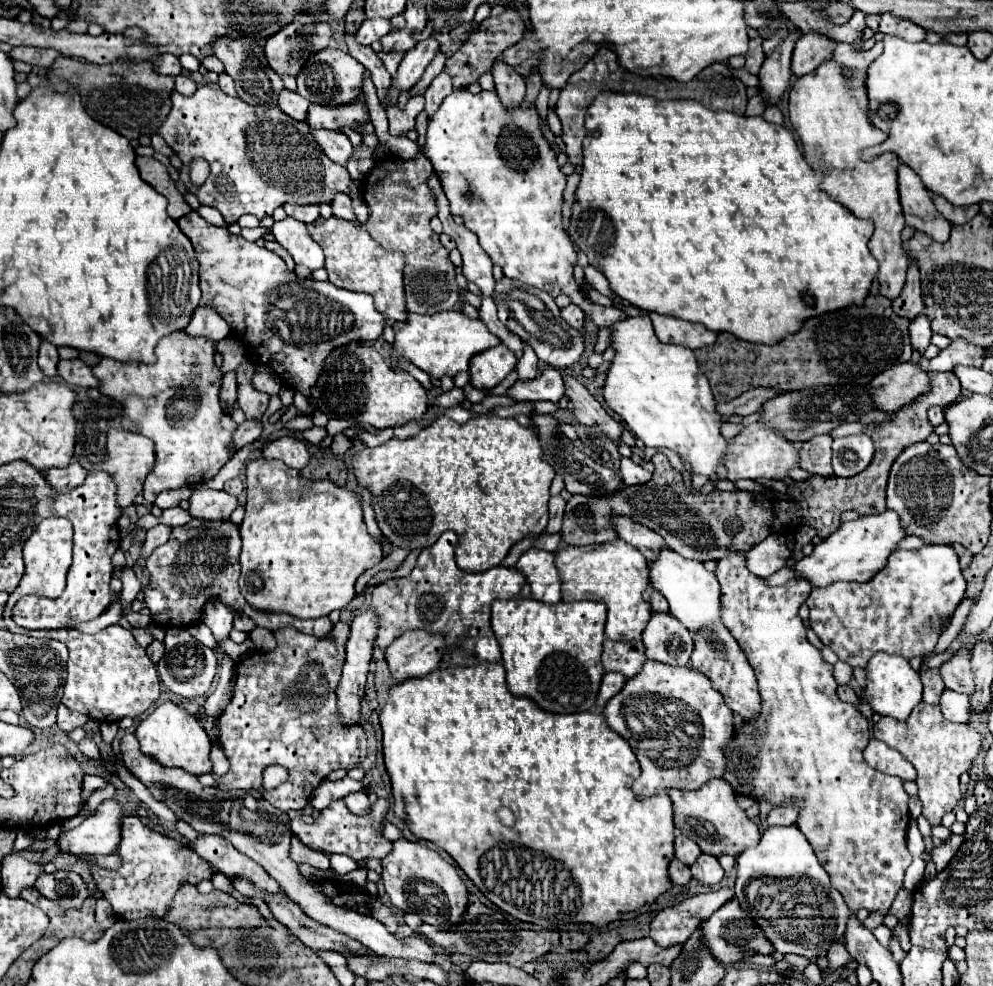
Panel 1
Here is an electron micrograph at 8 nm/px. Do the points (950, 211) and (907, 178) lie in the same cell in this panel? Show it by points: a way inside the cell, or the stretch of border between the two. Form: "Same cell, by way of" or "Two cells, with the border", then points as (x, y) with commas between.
Two cells, with the border (932, 194), (931, 197), (934, 206), (936, 207), (936, 210), (938, 210), (938, 212), (942, 214), (944, 218), (948, 219), (950, 225)

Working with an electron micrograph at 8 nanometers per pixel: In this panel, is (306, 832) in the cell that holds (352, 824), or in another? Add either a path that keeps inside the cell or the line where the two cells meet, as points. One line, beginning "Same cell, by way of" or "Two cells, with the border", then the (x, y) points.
Same cell, by way of (350, 822)

